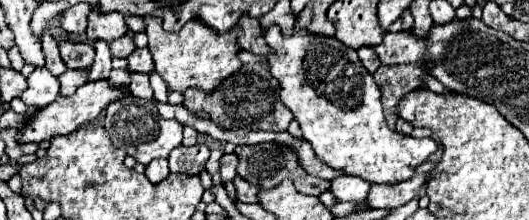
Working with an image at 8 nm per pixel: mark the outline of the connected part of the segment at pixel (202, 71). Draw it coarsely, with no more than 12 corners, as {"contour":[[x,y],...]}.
{"contour":[[142,17],[168,91],[214,91],[242,67],[236,29]]}

